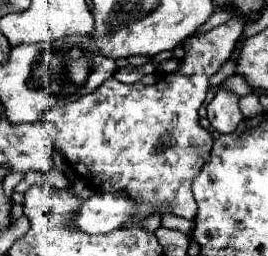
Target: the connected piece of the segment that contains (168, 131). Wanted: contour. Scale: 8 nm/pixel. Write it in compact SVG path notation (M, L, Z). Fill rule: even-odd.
M230 18L228 22L216 26L206 34L196 34L184 42L184 62L176 72L166 74L160 82L146 86L142 82L124 84L118 80L106 80L96 92L80 96L76 102L57 104L48 108L40 118L40 124L48 124L48 134L52 138L52 146L70 162L72 170L90 180L102 192L128 190L132 198L136 198L142 208L140 216L154 212L156 206L171 206L173 214L188 220L193 220L197 214L197 203L192 196L192 180L200 166L208 162L212 154L214 138L208 130L198 124L198 108L202 106L210 76L220 70L220 66L230 58L236 40L242 36L246 18Z

